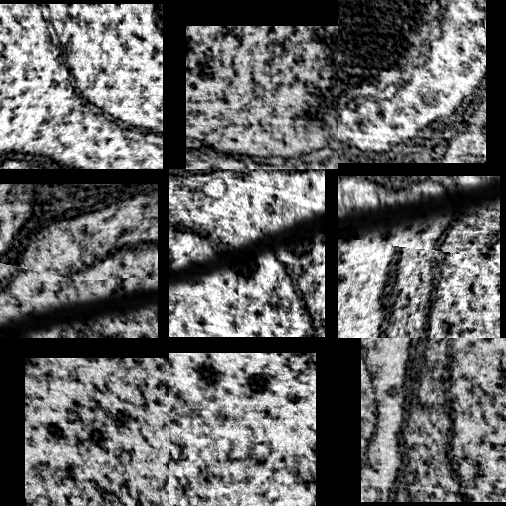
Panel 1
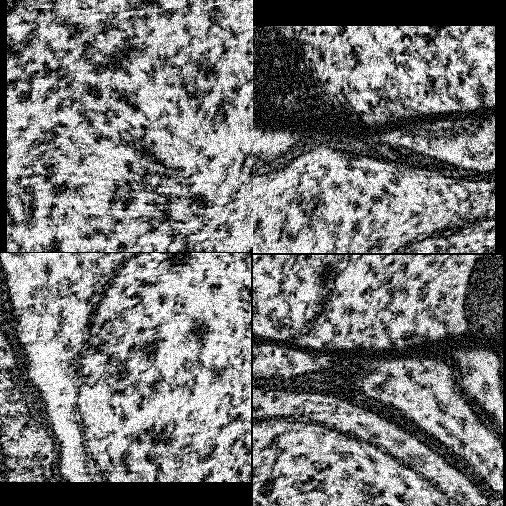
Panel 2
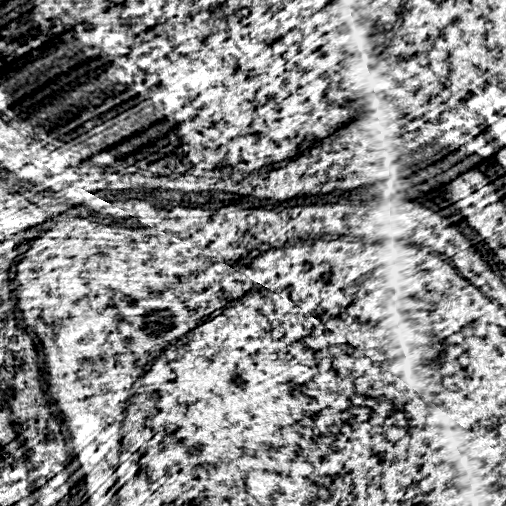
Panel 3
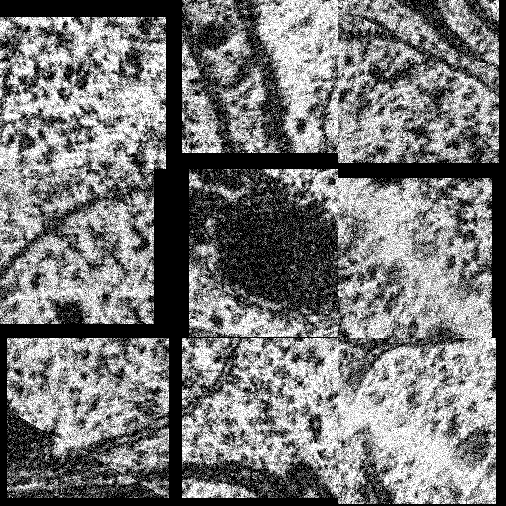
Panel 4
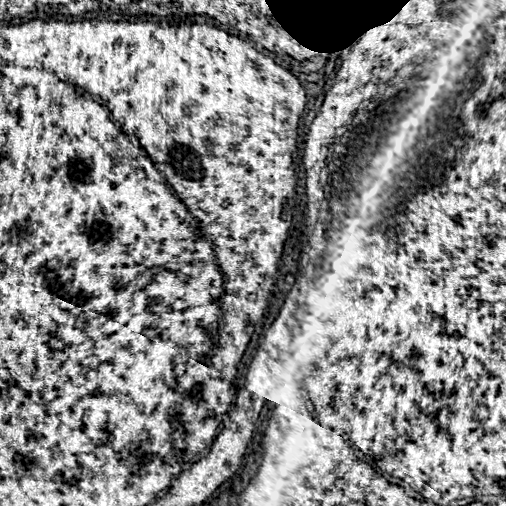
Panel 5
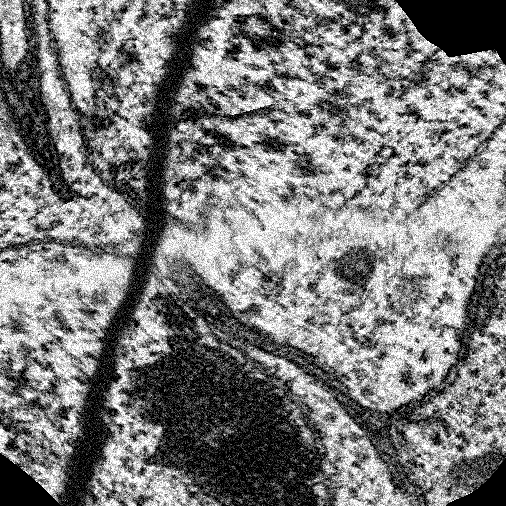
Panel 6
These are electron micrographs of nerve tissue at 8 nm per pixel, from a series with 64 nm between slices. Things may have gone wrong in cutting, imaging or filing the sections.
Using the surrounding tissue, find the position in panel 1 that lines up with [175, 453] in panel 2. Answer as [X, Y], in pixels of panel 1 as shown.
[246, 474]

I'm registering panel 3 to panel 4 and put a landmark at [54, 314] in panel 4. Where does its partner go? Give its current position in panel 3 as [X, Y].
[221, 378]

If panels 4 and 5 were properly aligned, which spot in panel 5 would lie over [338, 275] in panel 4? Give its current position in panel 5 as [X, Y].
[48, 116]

